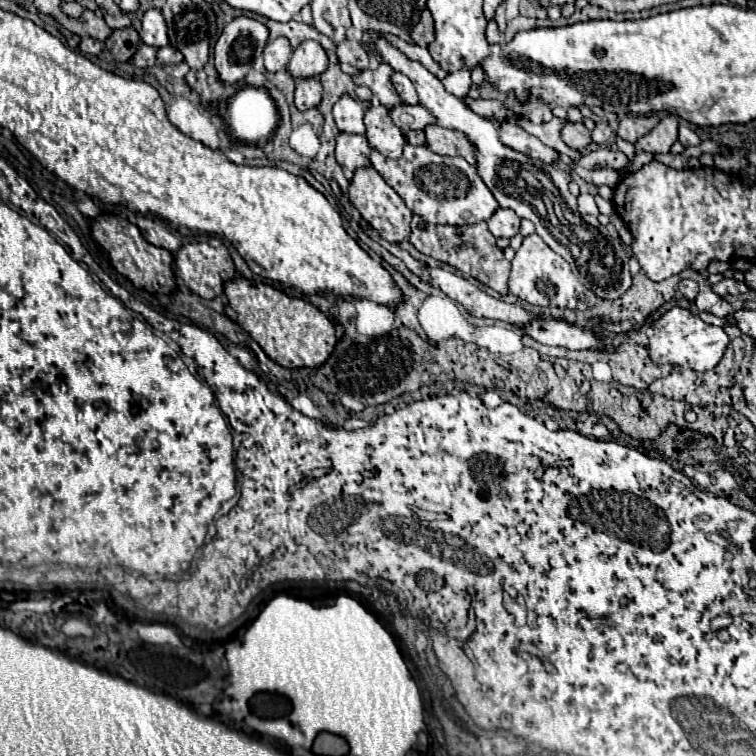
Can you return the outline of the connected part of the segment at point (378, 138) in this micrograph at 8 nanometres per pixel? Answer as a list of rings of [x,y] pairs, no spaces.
[[[371,104],[371,108],[365,112],[365,126],[367,126],[367,140],[369,144],[385,154],[387,158],[399,158],[403,154],[405,136],[403,132],[393,124],[389,116],[389,108],[383,104]]]

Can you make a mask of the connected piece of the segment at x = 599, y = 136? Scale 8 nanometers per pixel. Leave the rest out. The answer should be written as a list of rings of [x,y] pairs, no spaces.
[[[607,122],[597,124],[595,130],[593,130],[593,142],[595,144],[605,144],[605,142],[609,142],[611,136],[613,136],[613,130],[611,130],[611,126]]]

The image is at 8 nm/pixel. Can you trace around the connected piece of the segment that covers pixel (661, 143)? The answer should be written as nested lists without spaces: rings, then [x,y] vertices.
[[[667,116],[649,134],[641,136],[641,140],[635,142],[635,154],[641,154],[641,152],[667,154],[675,140],[677,140],[677,118]]]

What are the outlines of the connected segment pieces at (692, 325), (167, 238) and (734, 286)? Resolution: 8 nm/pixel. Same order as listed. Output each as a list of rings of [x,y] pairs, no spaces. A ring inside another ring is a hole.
[[[679,306],[671,308],[667,314],[663,314],[659,320],[651,322],[643,328],[649,338],[649,354],[655,364],[673,364],[673,366],[685,366],[697,372],[711,370],[719,364],[719,360],[725,354],[725,348],[729,344],[729,336],[723,328],[711,326],[703,322],[697,314],[691,314],[689,310],[683,310]]]
[[[137,216],[137,226],[145,240],[157,248],[165,248],[169,252],[177,252],[179,246],[183,244],[179,234],[175,234],[163,220],[159,218],[147,218],[147,216]]]
[[[723,278],[719,284],[713,286],[713,292],[719,294],[719,296],[727,296],[727,294],[737,296],[737,294],[741,294],[741,288],[739,288],[735,278]]]

